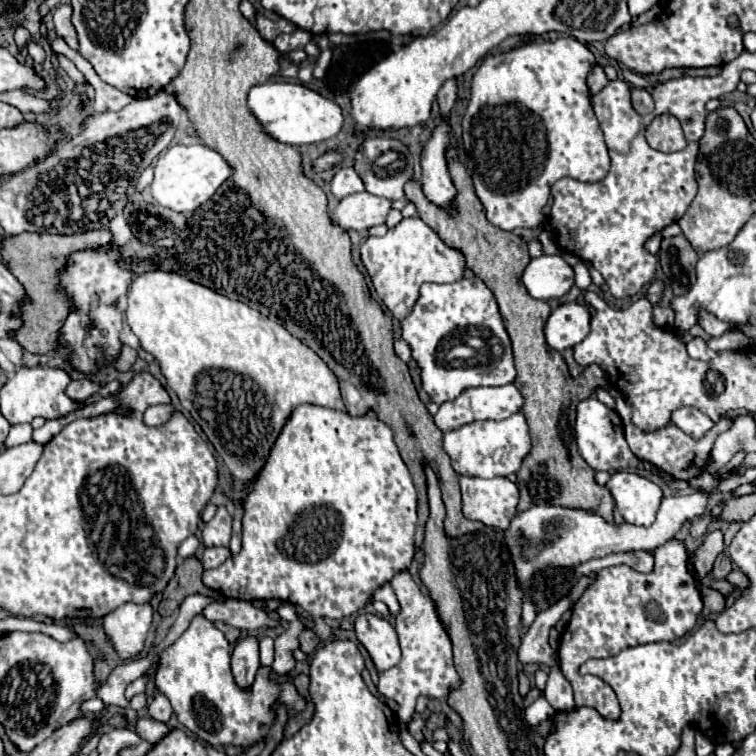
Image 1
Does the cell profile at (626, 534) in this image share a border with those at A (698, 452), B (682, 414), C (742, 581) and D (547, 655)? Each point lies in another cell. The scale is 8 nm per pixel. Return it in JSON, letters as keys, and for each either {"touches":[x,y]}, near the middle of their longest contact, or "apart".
{"A":{"touches":[696,475]},"B":"apart","C":"apart","D":{"touches":[531,623]}}

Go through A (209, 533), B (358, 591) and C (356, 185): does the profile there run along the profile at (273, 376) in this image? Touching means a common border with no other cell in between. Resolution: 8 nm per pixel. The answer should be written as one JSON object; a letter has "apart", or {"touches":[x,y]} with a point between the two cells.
{"A":{"touches":[231,531]},"B":{"touches":[266,459]},"C":"apart"}

